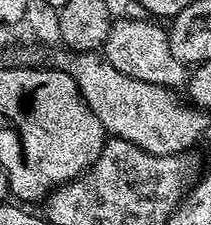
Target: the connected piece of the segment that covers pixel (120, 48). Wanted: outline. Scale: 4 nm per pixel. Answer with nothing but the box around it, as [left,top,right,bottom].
[103,18,187,89]

